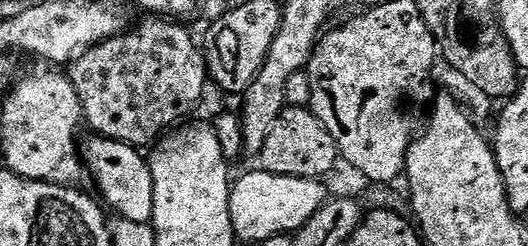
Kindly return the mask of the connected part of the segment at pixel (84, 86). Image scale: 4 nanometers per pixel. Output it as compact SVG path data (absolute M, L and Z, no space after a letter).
M149 17L149 19L139 24L135 29L126 30L115 38L108 39L105 42L98 43L93 47L88 47L68 66L67 74L70 81L75 86L75 91L79 94L82 105L82 116L86 124L90 125L91 131L96 135L102 135L107 139L119 140L120 143L131 144L133 147L141 149L143 145L150 146L156 142L167 130L176 126L179 122L186 120L187 116L199 103L203 97L205 83L208 82L208 71L206 69L205 57L202 48L197 44L192 35L181 25L180 22L166 19L163 17Z

